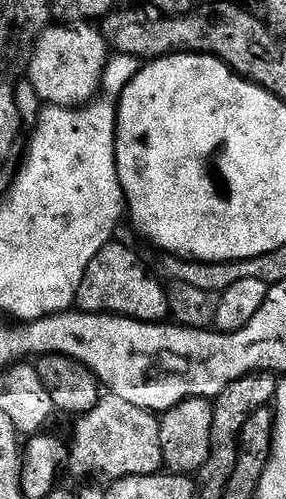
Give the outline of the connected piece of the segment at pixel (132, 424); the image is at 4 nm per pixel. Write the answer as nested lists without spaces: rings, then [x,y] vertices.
[[[106,394],[87,415],[76,420],[73,444],[67,447],[67,463],[77,475],[102,475],[108,481],[136,475],[155,475],[163,467],[163,449],[159,441],[161,420],[152,411],[144,411],[123,397]]]

